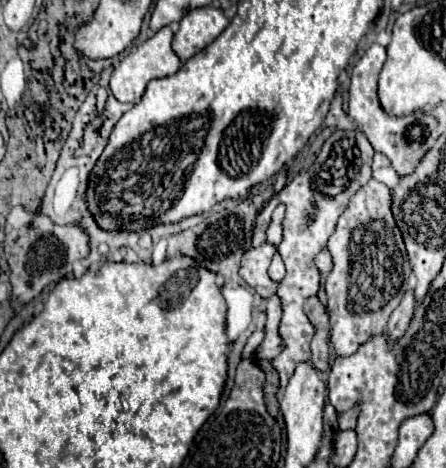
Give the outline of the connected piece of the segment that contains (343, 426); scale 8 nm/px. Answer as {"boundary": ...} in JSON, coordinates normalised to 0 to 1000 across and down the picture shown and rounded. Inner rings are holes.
{"boundary":[[[796,868],[794,872],[769,882],[756,882],[760,908],[758,915],[762,919],[796,919],[805,882],[807,874],[803,868]]]}

